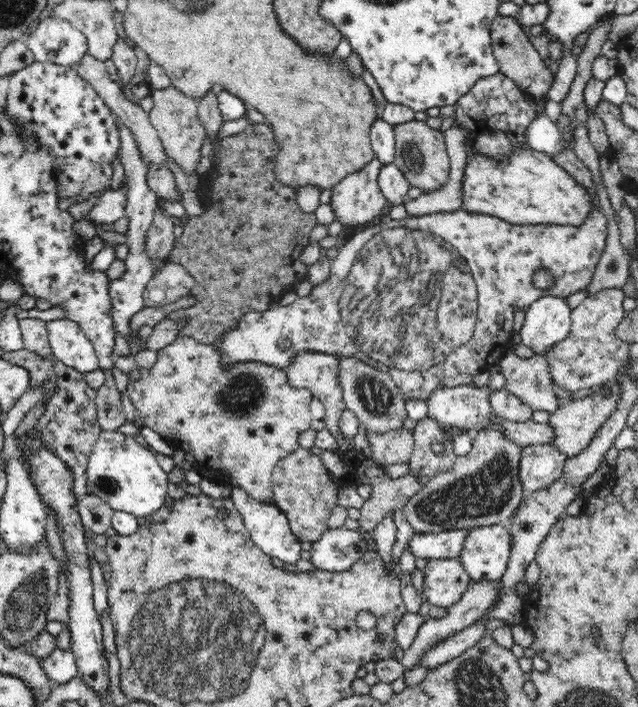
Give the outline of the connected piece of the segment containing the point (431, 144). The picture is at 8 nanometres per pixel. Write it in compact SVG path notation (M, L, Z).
M412 120L408 124L398 124L394 128L396 134L396 158L394 164L410 182L412 188L420 188L426 194L442 190L450 178L450 156L446 146L446 134L430 128L426 122Z

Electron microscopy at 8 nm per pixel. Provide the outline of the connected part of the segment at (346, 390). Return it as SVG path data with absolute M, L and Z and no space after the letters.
M340 358L338 382L342 388L342 402L346 404L346 410L358 416L362 432L382 434L402 428L404 420L408 418L408 410L406 410L406 398L402 390L396 386L396 382L390 380L388 388L384 388L384 382L376 378L376 368L364 364L358 358Z

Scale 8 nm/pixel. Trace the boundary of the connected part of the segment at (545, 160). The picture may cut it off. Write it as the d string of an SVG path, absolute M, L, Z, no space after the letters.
M516 148L506 162L494 162L480 154L472 154L464 168L462 180L462 210L476 214L490 214L508 224L518 226L582 226L598 198L590 198L570 174L566 174L546 152L532 148Z

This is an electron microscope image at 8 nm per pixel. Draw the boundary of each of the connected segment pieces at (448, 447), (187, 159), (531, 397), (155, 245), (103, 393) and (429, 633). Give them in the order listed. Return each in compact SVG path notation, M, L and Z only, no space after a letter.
M424 418L412 430L414 434L414 454L408 462L410 472L418 476L434 478L442 472L448 472L458 456L454 454L452 444L444 436L444 428L434 418Z
M166 88L166 90L152 90L150 92L152 100L154 100L154 108L148 112L148 120L154 126L154 130L158 132L168 158L172 158L178 168L182 168L184 174L192 176L196 174L196 168L200 164L200 148L204 144L206 138L206 130L200 124L198 118L198 106L194 104L194 100L186 94L182 94L178 88Z
M512 350L498 362L506 380L506 390L526 402L534 412L542 410L554 414L564 402L556 398L552 388L552 374L544 354L532 358L518 358Z
M156 210L154 222L148 228L150 234L148 234L148 242L146 242L146 252L152 260L162 262L172 254L172 248L176 242L174 226L176 226L176 220L168 212Z
M110 370L106 372L106 382L98 388L96 406L98 406L98 422L104 432L116 432L120 426L126 424L124 408L122 408L122 394L116 388L116 374Z
M500 580L472 582L472 584L468 586L468 590L464 592L462 600L448 608L448 616L446 616L446 618L442 618L442 620L432 620L432 618L430 618L428 622L424 622L424 624L420 626L420 630L418 630L418 634L416 634L416 638L414 638L414 642L412 642L412 646L404 652L404 658L402 658L404 670L406 670L406 672L416 670L416 668L422 664L422 658L430 652L430 646L434 648L436 642L444 640L444 638L448 638L448 636L454 636L456 632L460 632L460 630L472 626L474 622L482 620L482 618L488 614L488 610L492 610L492 608L498 604L498 590L500 590L500 584L502 584Z

